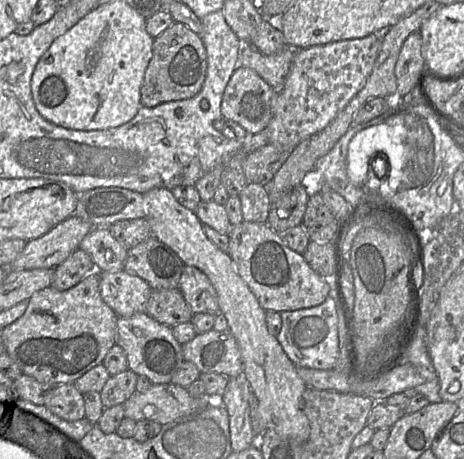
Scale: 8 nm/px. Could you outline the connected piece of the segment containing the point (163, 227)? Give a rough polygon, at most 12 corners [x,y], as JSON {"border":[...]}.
{"border":[[167,188],[152,235],[214,286],[263,430],[310,435],[307,385],[228,252]]}

